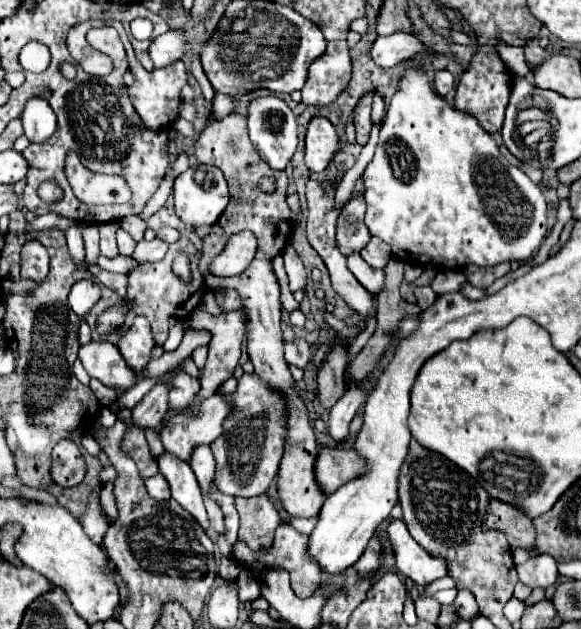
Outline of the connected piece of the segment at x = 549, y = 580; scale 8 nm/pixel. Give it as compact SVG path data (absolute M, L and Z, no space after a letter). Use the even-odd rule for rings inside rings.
M539 555L527 559L523 565L517 565L519 581L529 587L541 587L547 589L557 583L557 563L549 555Z

